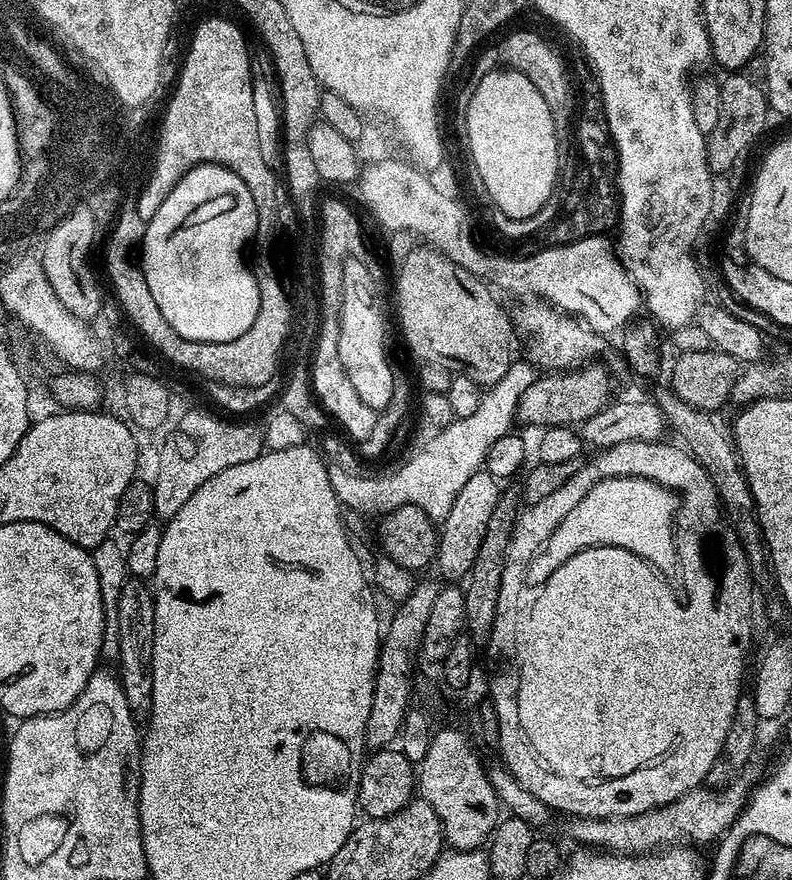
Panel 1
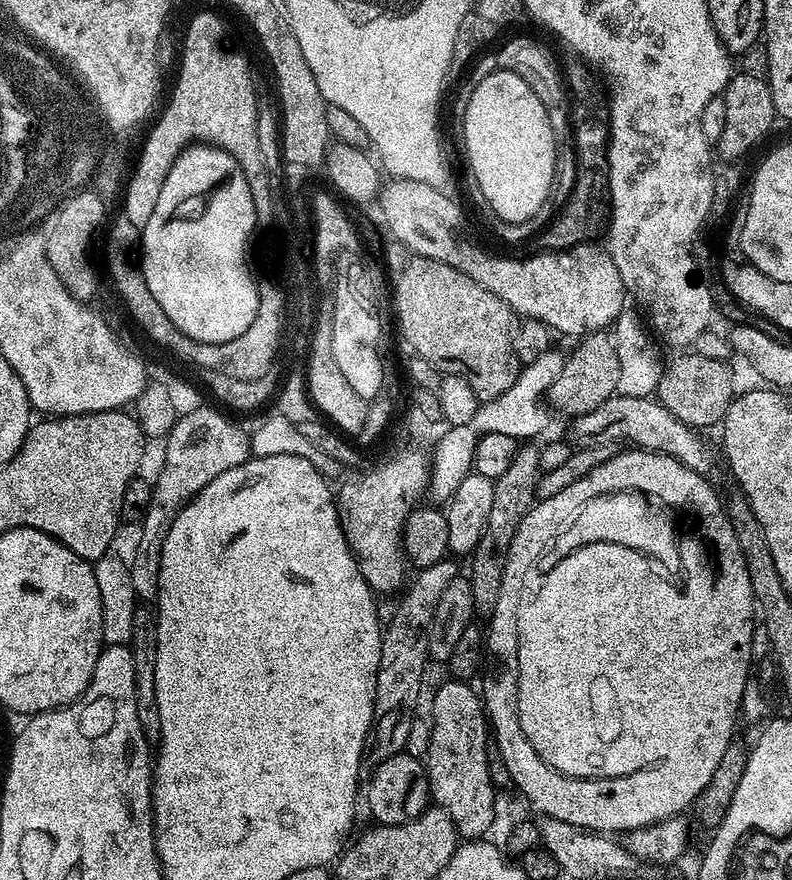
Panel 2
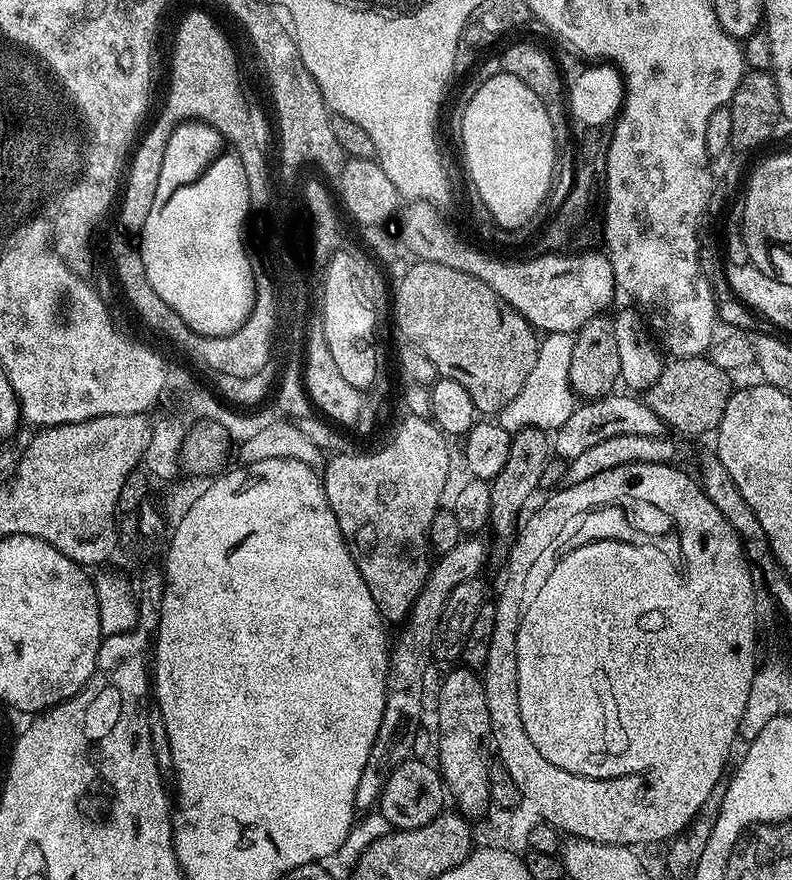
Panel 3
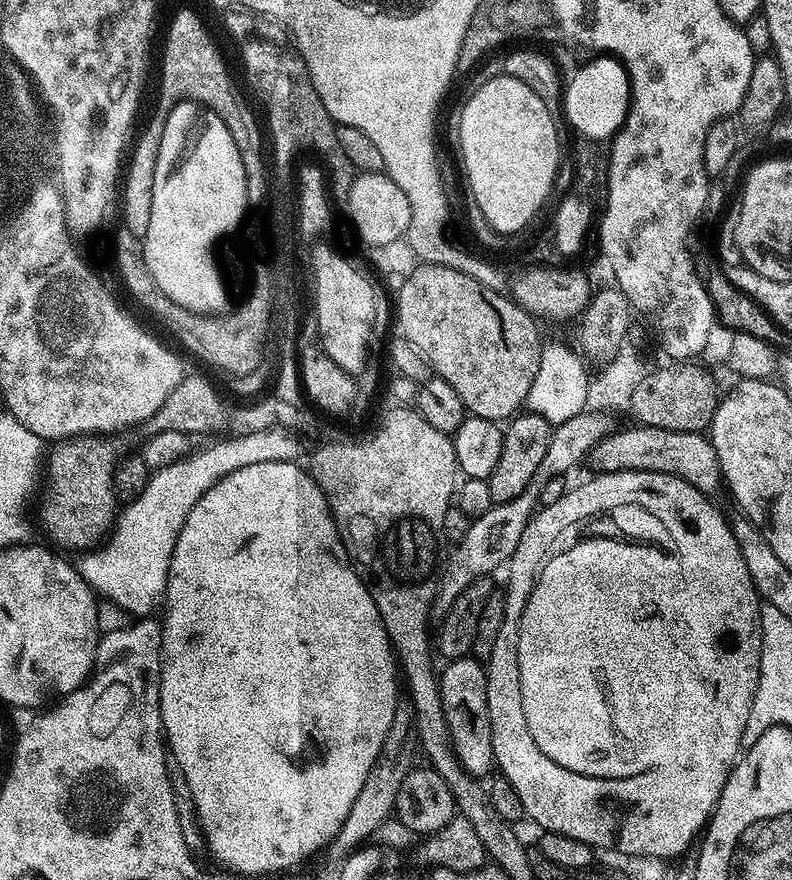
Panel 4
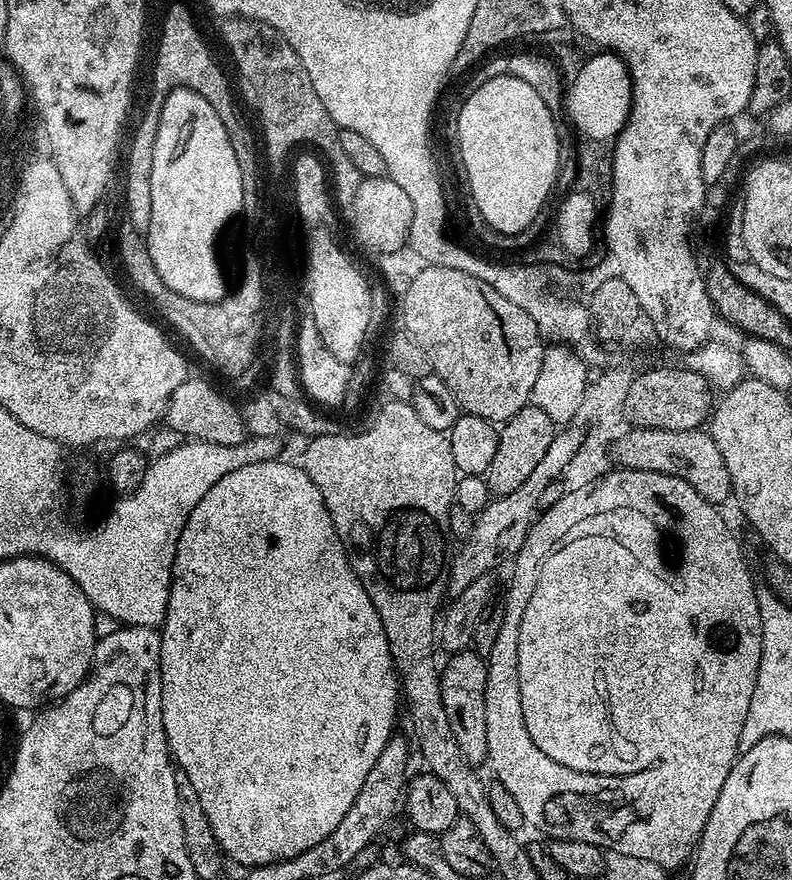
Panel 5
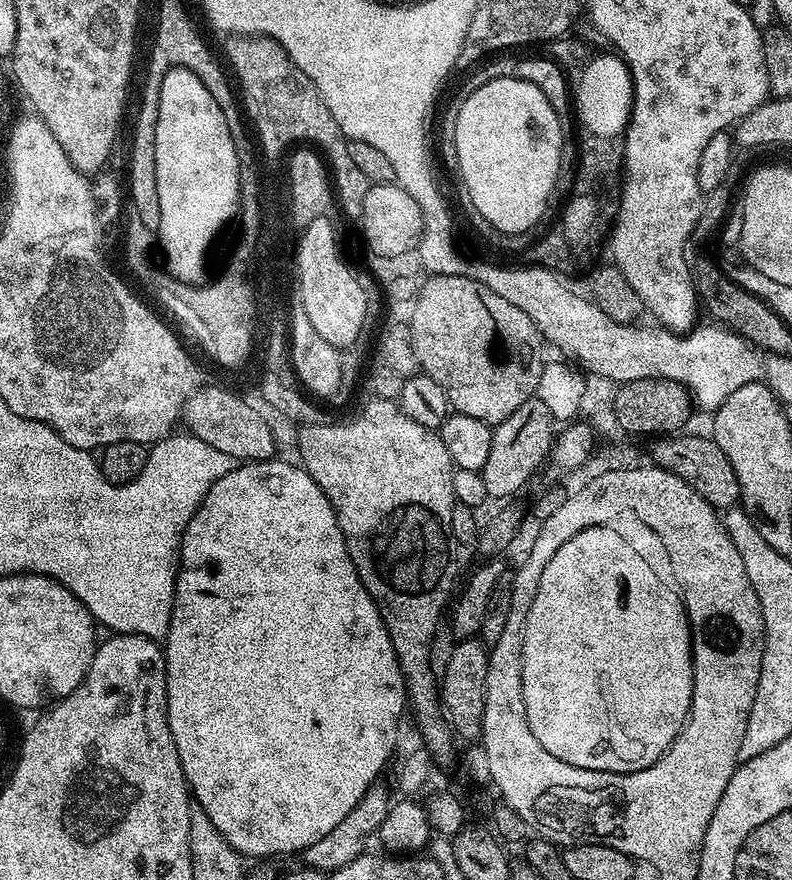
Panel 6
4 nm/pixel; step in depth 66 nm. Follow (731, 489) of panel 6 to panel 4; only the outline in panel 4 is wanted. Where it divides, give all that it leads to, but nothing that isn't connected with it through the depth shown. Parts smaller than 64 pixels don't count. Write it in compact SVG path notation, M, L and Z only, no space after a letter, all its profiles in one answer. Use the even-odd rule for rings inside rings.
M640 424L636 428L617 427L609 436L602 438L588 451L586 457L587 467L592 467L593 473L601 472L657 472L658 474L674 474L699 492L712 494L716 487L721 487L722 477L718 454L714 450L711 439L704 432L683 432L682 430L662 430L654 426Z

